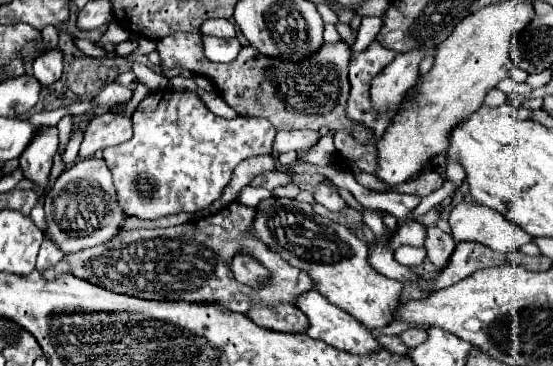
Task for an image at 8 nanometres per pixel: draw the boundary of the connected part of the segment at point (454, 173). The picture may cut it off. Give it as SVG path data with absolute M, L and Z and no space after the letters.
M447 160L447 182L453 182L457 186L457 190L461 188L463 180L465 180L465 170L459 166L459 164L453 164Z

